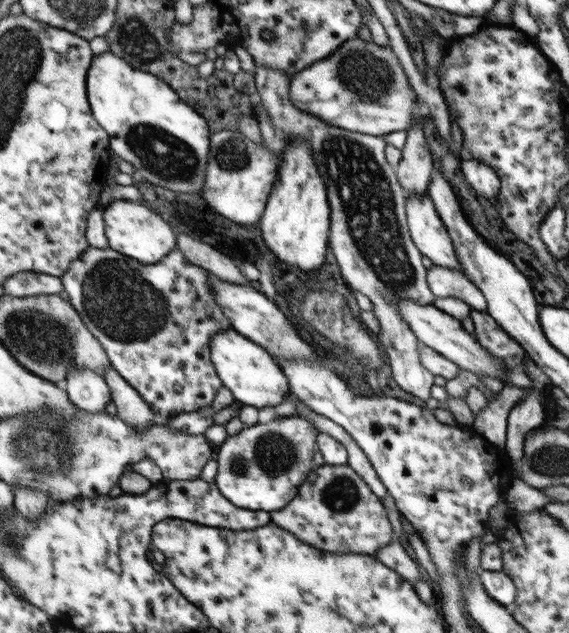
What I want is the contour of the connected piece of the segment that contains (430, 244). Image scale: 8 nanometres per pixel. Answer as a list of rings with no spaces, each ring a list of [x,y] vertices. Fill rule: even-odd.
[[[410,194],[405,203],[407,225],[415,247],[434,265],[456,269],[463,273],[452,238],[440,220],[428,194]]]

